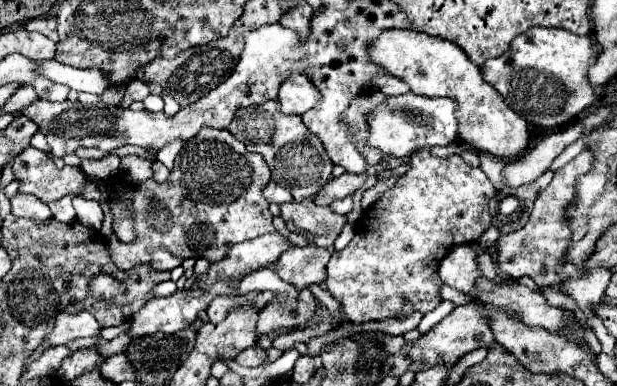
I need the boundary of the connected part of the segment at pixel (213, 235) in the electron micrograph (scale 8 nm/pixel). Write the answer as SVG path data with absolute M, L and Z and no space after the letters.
M201 128L201 132L197 132L197 136L193 136L193 140L187 140L185 146L181 148L181 152L177 154L175 166L173 166L173 170L171 170L171 174L169 174L169 178L167 178L165 182L147 180L147 178L153 176L153 168L151 168L151 166L153 166L155 160L157 160L157 152L153 152L153 150L147 150L147 156L145 156L145 158L143 158L143 156L125 156L125 158L121 158L121 166L119 166L121 174L125 174L131 182L143 182L143 180L145 180L145 182L139 184L139 188L137 188L137 192L135 192L135 196L133 196L133 204L131 204L131 220L133 220L133 224L135 224L135 240L133 240L131 244L125 244L125 242L121 242L121 240L115 236L115 232L111 232L111 234L107 236L107 250L109 250L109 256L111 256L111 260L115 262L115 266L117 266L119 270L129 270L129 268L139 266L139 264L147 264L147 266L151 266L151 268L155 268L155 270L173 270L173 268L177 268L177 264L181 264L181 262L187 260L189 256L193 256L193 258L205 258L205 260L209 260L209 262L217 262L217 260L223 260L223 258L225 258L225 252L229 252L229 248L231 248L233 244L245 242L245 240L253 240L253 238L257 238L257 236L261 236L261 234L267 234L267 232L275 232L273 214L269 212L269 202L263 198L263 188L265 188L267 182L271 180L267 162L263 160L261 154L249 152L249 150L245 148L245 144L239 142L229 130Z

